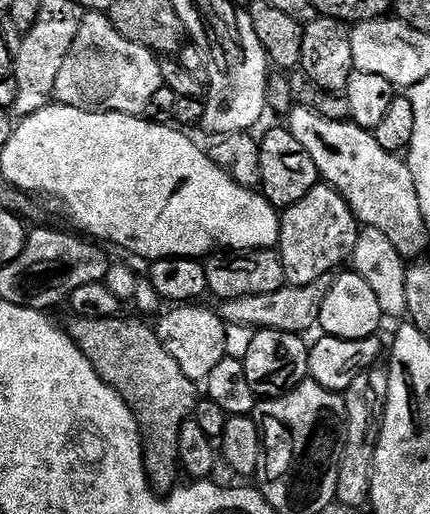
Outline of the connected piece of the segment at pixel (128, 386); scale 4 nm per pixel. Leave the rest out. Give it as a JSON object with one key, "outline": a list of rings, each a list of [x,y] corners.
{"outline":[[[123,315],[101,320],[73,319],[66,331],[82,354],[98,370],[106,382],[130,406],[144,441],[144,469],[148,484],[158,494],[167,494],[177,487],[182,476],[179,465],[178,438],[182,426],[196,411],[197,381],[186,378],[166,354],[166,346],[156,337],[155,327],[140,320],[124,320]]]}

